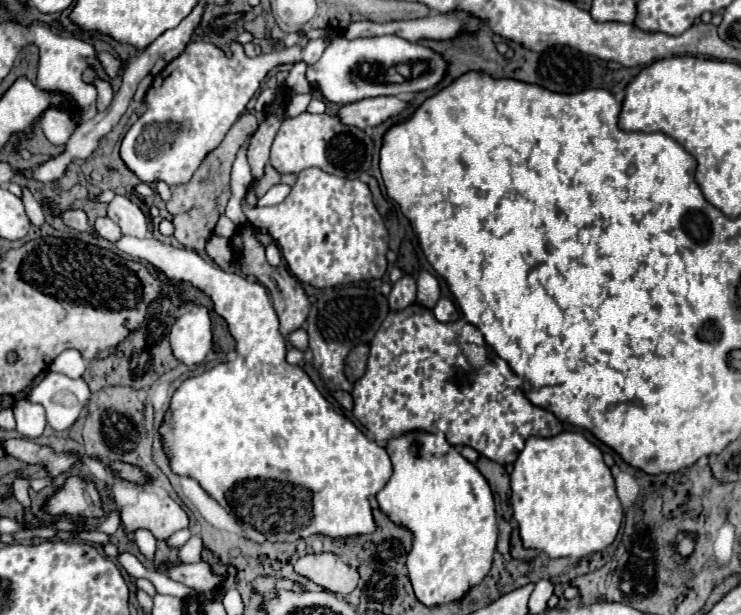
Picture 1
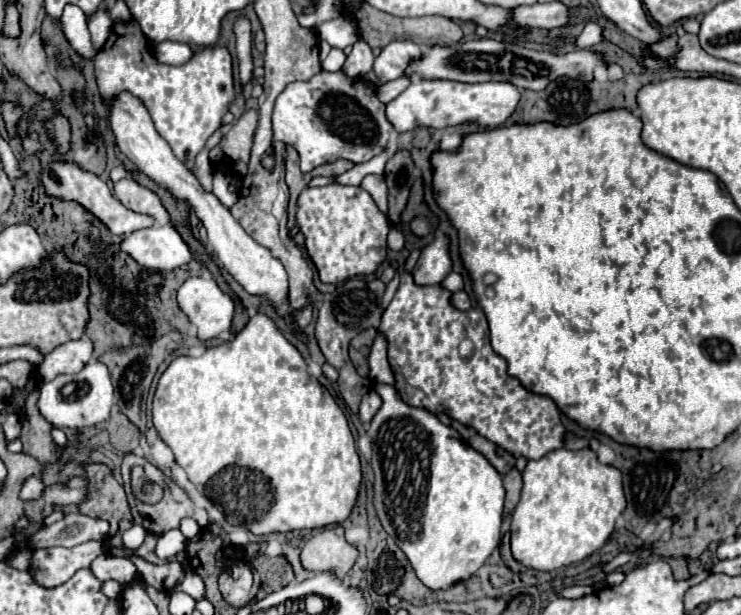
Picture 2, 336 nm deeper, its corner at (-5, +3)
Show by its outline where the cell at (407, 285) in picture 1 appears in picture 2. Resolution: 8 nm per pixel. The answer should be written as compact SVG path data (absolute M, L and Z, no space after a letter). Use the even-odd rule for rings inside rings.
M441 235L421 251L417 265L413 267L413 277L419 285L435 285L441 283L449 271L451 271L449 237Z

